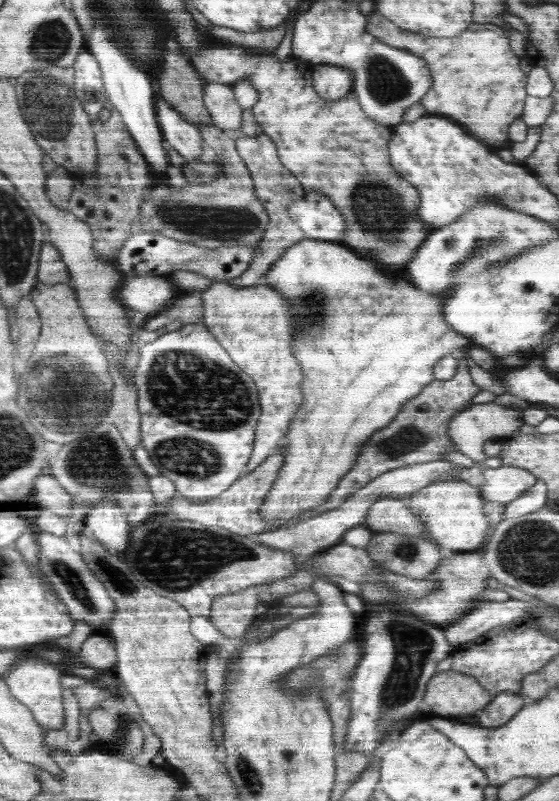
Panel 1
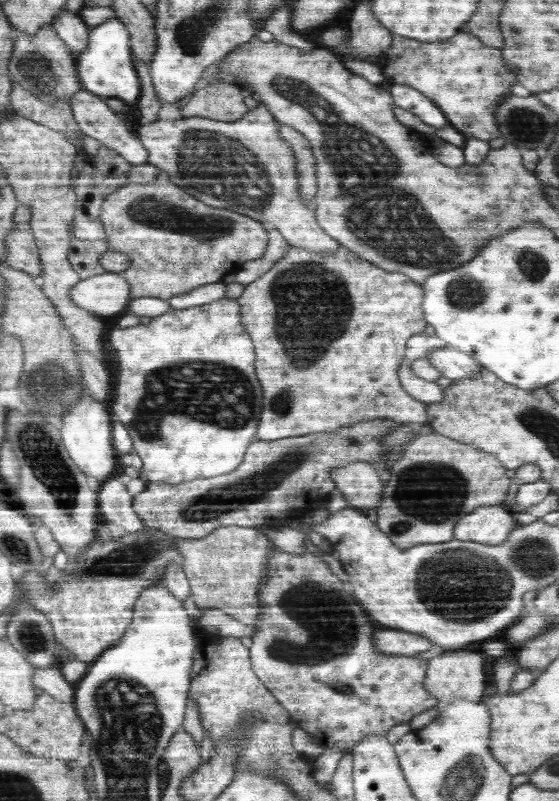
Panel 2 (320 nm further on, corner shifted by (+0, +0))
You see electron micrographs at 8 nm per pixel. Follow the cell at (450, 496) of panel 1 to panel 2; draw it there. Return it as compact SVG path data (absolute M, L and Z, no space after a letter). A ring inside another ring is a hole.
M504 506L476 507L458 520L453 538L487 545L502 544L517 525L512 512Z

